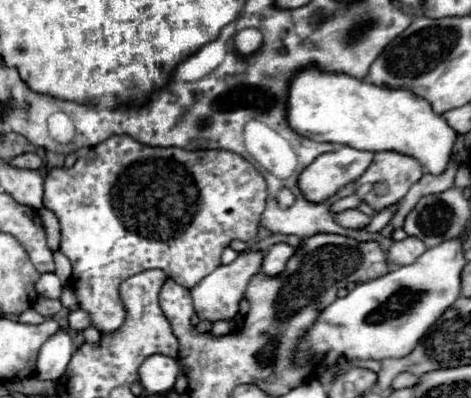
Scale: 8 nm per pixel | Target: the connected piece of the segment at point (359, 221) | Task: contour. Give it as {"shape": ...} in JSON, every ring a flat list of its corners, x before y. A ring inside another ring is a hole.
{"shape":[[347,209,347,211,337,213,335,221,339,225,343,225,343,227,349,227,349,229,363,229,363,227,369,225,371,217,365,215,365,213,361,213,359,209]]}

